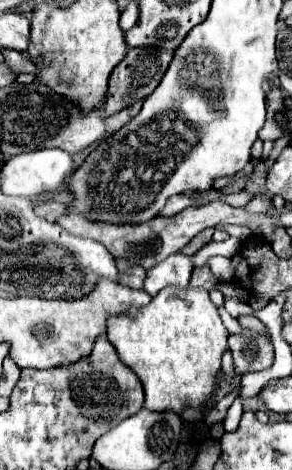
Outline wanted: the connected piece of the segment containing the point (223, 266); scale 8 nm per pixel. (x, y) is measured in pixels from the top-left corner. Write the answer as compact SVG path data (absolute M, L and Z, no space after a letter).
M223 256L211 257L207 264L219 281L231 282L234 279L234 269L229 258Z

